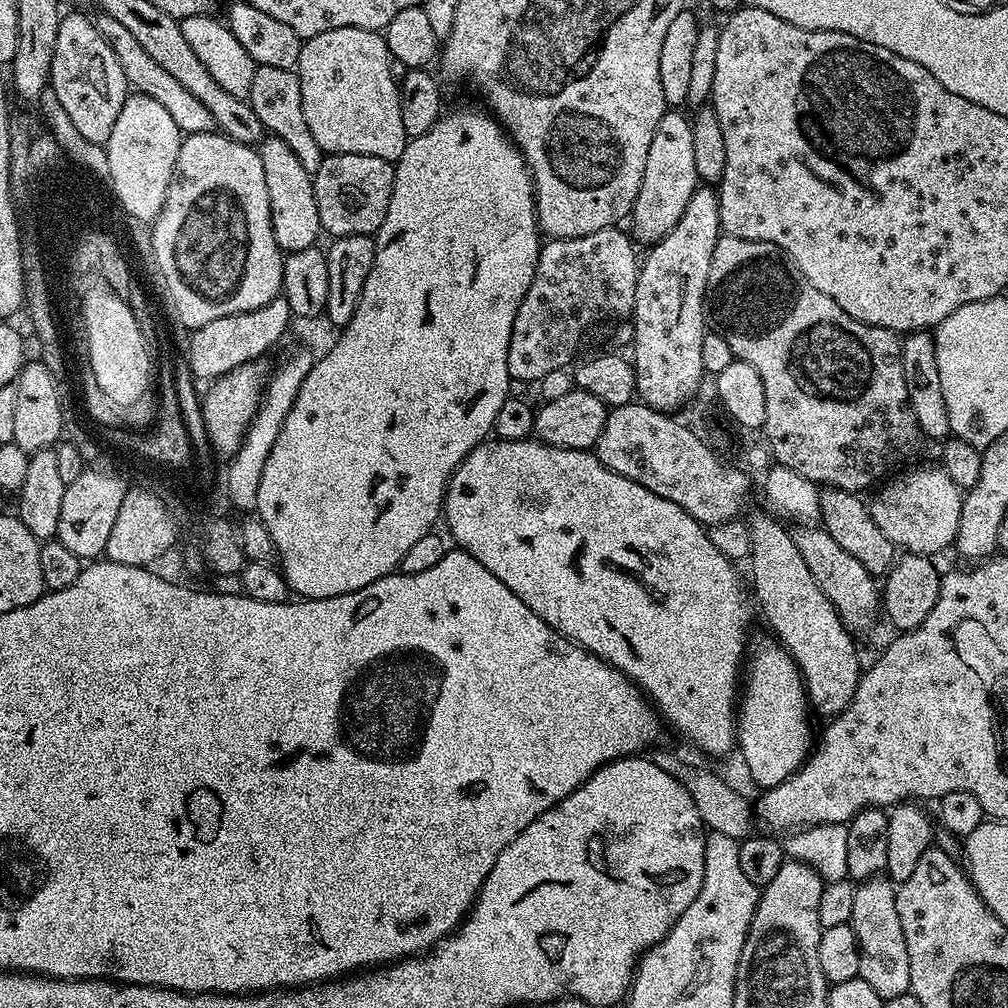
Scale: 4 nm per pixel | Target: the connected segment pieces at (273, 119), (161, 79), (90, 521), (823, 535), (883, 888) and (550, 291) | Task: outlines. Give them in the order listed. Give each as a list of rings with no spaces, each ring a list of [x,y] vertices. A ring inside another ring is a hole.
[[[259,66],[254,74],[254,82],[250,82],[250,94],[246,97],[249,106],[258,114],[258,122],[262,122],[265,133],[282,138],[290,150],[302,162],[307,172],[315,174],[324,161],[322,146],[310,134],[310,126],[306,126],[306,114],[302,114],[302,86],[300,78],[291,68],[278,66]]]
[[[103,14],[97,15],[94,23],[102,38],[106,38],[106,42],[114,50],[122,66],[122,74],[128,79],[129,89],[135,90],[139,95],[154,98],[154,102],[161,104],[170,113],[170,118],[174,118],[181,133],[193,136],[199,132],[217,131],[218,125],[214,114],[210,114],[210,110],[206,110],[206,106],[202,106],[202,102],[198,102],[198,98],[194,98],[194,94],[190,94],[190,90],[186,90],[182,82],[178,82],[173,75],[166,74],[165,68],[158,66],[158,62],[154,62],[154,58],[150,58],[150,54],[146,54],[146,50],[138,46],[134,34],[130,34],[126,26],[122,26],[115,18]]]
[[[85,470],[74,478],[74,482],[64,485],[62,494],[62,514],[58,514],[58,530],[55,539],[66,546],[71,554],[88,562],[99,557],[110,538],[110,530],[114,530],[114,521],[118,519],[118,506],[122,506],[122,498],[126,491],[116,476],[108,472],[92,472]]]
[[[796,526],[791,529],[794,546],[798,546],[798,554],[806,558],[806,566],[810,566],[810,574],[814,574],[814,582],[830,598],[834,610],[840,616],[840,621],[845,628],[853,634],[868,632],[876,624],[876,612],[882,608],[882,592],[878,587],[877,577],[868,573],[866,566],[854,558],[854,554],[846,554],[834,538],[823,530],[817,530],[812,526]]]
[[[885,877],[861,881],[855,890],[849,923],[860,940],[859,979],[869,983],[882,1000],[898,997],[910,990],[909,955],[899,921],[896,888]]]
[[[613,226],[594,230],[594,234],[586,234],[582,238],[549,239],[541,247],[534,283],[530,290],[526,290],[526,298],[522,298],[518,314],[514,314],[514,330],[510,330],[506,366],[513,381],[546,379],[551,372],[566,367],[568,363],[571,365],[581,355],[580,347],[583,346],[588,331],[596,332],[607,324],[615,325],[631,317],[636,305],[634,290],[640,264],[638,256],[636,260],[637,245],[633,237],[625,229],[624,233],[622,229],[623,227]]]

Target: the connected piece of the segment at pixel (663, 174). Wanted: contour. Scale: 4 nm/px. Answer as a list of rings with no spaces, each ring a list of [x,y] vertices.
[[[664,111],[658,122],[658,130],[654,130],[654,139],[650,142],[650,151],[646,154],[642,186],[630,213],[631,235],[637,241],[645,240],[645,245],[648,246],[661,240],[670,230],[674,230],[674,226],[678,226],[682,210],[686,210],[686,205],[698,187],[698,177],[694,170],[692,121],[680,112],[683,111]]]

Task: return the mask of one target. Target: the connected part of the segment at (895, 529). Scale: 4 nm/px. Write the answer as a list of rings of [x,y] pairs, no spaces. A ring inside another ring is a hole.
[[[940,464],[918,466],[897,474],[880,486],[880,492],[870,502],[869,512],[878,528],[898,548],[913,555],[934,556],[946,546],[951,547],[961,518],[961,489],[950,481],[950,476]]]

